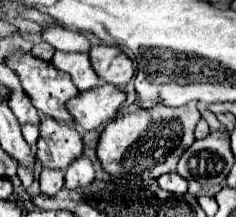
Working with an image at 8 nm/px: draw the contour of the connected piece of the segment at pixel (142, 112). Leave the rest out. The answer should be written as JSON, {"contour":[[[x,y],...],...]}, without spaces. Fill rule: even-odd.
{"contour":[[[137,102],[123,106],[117,116],[105,126],[99,138],[97,156],[103,168],[117,178],[159,178],[161,174],[177,168],[183,152],[195,142],[195,126],[201,120],[197,102],[189,102],[179,108],[155,104],[153,108],[141,108]]]}

